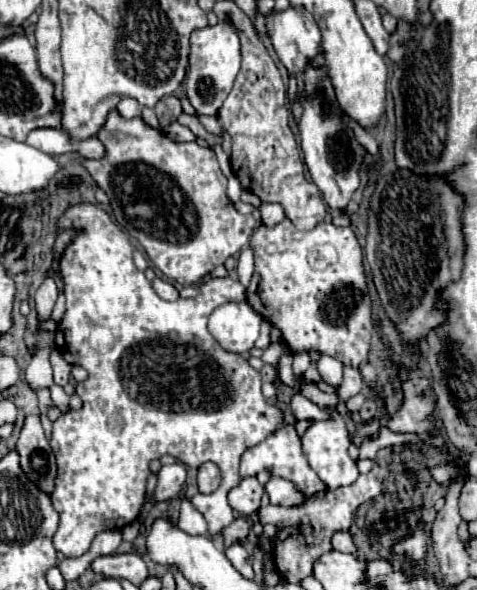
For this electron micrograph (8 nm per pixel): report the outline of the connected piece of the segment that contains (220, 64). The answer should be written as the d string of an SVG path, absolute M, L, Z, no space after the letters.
M219 21L217 25L207 25L191 33L187 97L191 105L197 109L197 115L217 115L233 87L233 81L239 73L239 65L241 65L239 37L231 21Z

